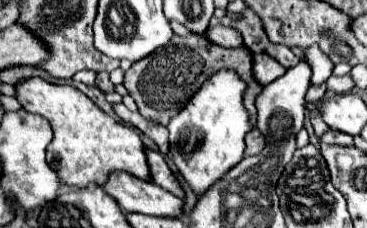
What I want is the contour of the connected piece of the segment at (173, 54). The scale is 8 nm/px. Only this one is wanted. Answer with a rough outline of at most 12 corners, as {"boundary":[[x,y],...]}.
{"boundary":[[178,37],[134,63],[124,87],[142,117],[168,125],[222,69],[260,83],[246,47]]}

